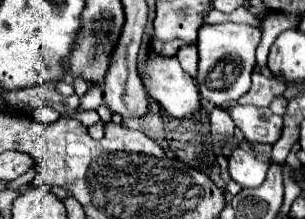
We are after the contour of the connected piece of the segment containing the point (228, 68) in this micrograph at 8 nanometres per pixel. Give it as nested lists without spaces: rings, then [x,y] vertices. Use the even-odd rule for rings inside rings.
[[[224,23],[224,25],[202,25],[198,31],[198,73],[196,73],[196,85],[200,89],[200,97],[214,105],[224,107],[226,103],[238,101],[242,95],[250,89],[250,75],[256,65],[256,47],[260,43],[262,31],[258,27],[250,25],[238,25],[238,23]]]

